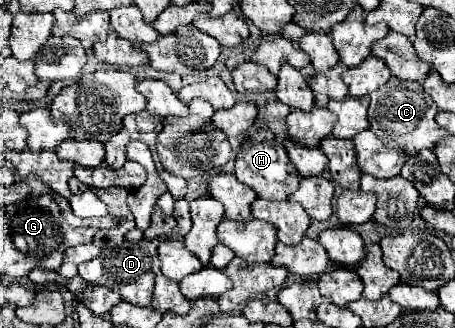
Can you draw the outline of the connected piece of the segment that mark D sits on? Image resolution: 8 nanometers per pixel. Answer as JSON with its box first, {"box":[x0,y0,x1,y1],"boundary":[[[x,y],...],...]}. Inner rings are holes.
{"box":[78,236,170,306],"boundary":[[[158,236],[154,240],[142,238],[140,242],[124,242],[116,248],[106,248],[100,252],[98,258],[80,264],[78,274],[90,284],[100,284],[100,286],[112,288],[126,302],[132,302],[136,306],[148,306],[152,300],[152,292],[154,292],[154,276],[158,272],[156,250],[158,250],[158,244],[166,238],[170,238],[170,236]]]}

